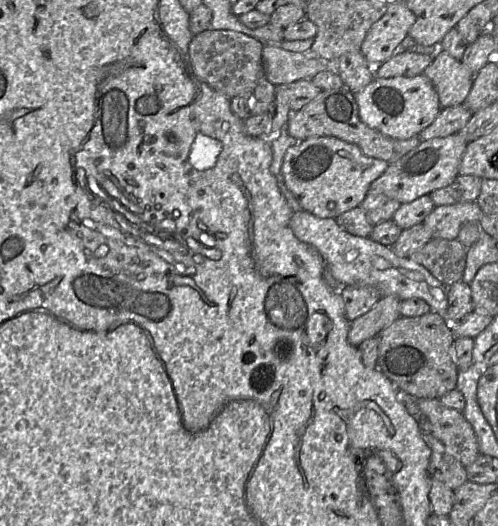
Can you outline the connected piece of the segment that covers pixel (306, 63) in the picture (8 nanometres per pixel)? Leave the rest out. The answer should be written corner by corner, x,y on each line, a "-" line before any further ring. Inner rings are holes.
264,46
262,63
265,78
274,86
311,79
323,71
338,74
337,60
310,58
274,46

